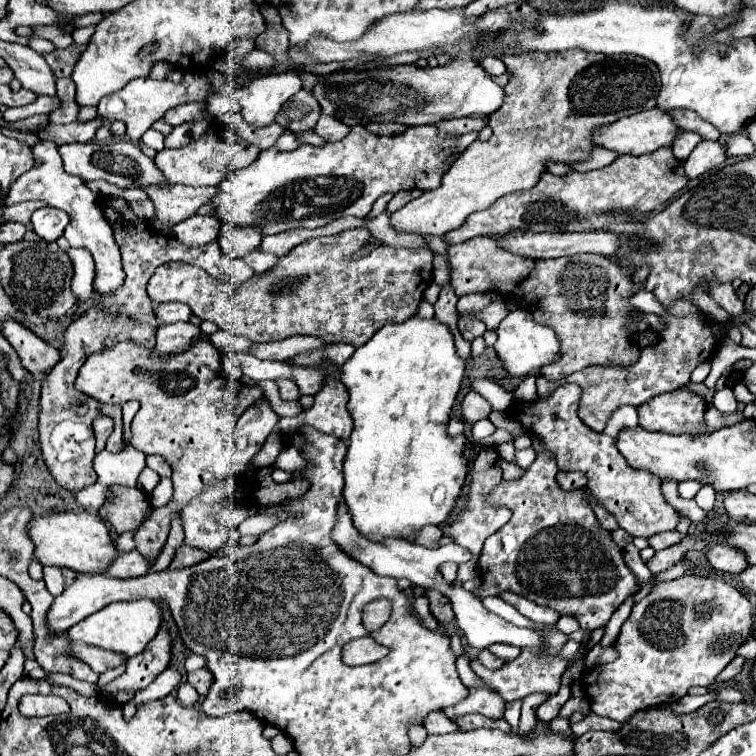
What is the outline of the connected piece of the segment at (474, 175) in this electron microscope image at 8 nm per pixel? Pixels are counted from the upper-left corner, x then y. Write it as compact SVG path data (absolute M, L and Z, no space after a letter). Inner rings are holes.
M521 54L521 58L503 58L507 70L513 74L513 78L509 80L509 84L505 86L505 102L501 106L501 110L493 112L493 116L489 116L489 128L493 130L493 136L487 140L487 142L479 142L475 140L451 166L451 170L445 172L445 176L441 178L441 186L435 188L435 190L427 190L423 192L419 198L411 200L409 204L405 204L401 210L393 212L391 214L391 222L397 230L403 230L403 232L413 232L413 234L435 234L435 236L441 236L449 230L455 230L457 226L461 226L465 222L465 218L473 212L479 212L479 210L487 210L493 202L497 202L501 196L513 192L513 190L529 190L537 184L537 180L541 178L541 174L547 170L547 164L549 162L563 162L563 164L575 164L575 162L585 162L591 158L591 152L595 150L595 142L593 142L593 132L603 128L603 126L609 126L629 114L637 114L641 110L651 110L655 108L655 80L657 84L661 86L661 76L659 76L659 70L657 66L653 66L653 62L645 62L645 58L633 58L633 56L627 56L627 54L617 54L617 56L605 56L605 54ZM545 88L551 90L549 98L543 98L543 92Z

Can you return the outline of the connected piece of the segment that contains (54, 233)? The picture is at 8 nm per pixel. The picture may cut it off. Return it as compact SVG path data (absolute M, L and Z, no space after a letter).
M51 206L35 210L31 216L35 234L41 236L45 242L55 242L63 234L67 222L69 222L69 216L63 210L57 210Z

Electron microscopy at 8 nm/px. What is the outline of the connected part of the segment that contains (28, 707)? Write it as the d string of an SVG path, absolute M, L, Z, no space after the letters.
M27 694L20 701L20 713L24 716L49 716L49 714L65 714L69 712L69 704L55 696L55 694L47 694L47 696L31 696Z

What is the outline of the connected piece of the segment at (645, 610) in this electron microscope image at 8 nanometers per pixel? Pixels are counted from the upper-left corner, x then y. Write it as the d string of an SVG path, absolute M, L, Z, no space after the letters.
M689 574L685 578L653 586L649 594L633 606L631 616L621 628L621 634L615 642L619 658L585 674L585 694L589 696L591 712L617 722L625 722L639 710L679 700L691 686L711 686L715 682L715 676L737 656L737 648L753 638L753 626L753 604L719 576L703 578Z

